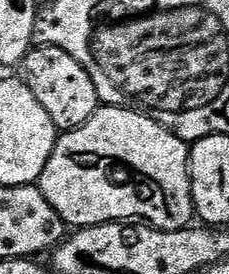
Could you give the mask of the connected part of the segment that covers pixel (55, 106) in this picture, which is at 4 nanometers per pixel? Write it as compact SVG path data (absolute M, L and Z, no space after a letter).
M36 45L22 62L21 71L27 87L31 89L33 96L37 96L37 104L41 104L45 112L49 112L49 120L53 120L56 131L81 128L81 124L85 124L101 105L97 88L93 88L93 80L89 80L89 72L85 72L85 68L61 48Z

